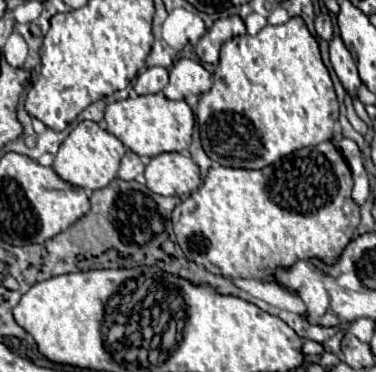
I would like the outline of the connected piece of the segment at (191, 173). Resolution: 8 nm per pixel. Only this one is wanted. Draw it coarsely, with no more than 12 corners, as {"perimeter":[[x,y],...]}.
{"perimeter":[[160,153],[144,171],[158,195],[184,195],[202,183],[182,153]]}

